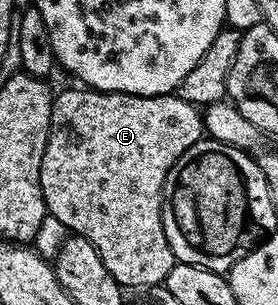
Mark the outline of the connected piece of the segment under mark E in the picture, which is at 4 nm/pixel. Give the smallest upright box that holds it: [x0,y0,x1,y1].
[40,89,205,289]

